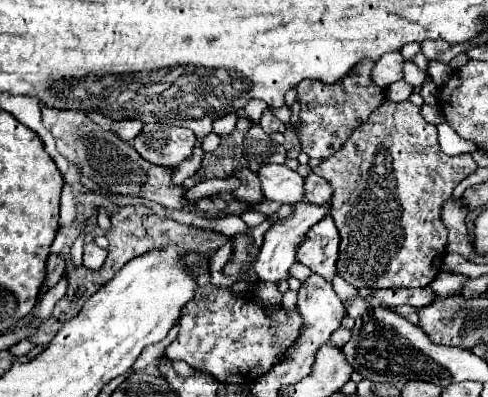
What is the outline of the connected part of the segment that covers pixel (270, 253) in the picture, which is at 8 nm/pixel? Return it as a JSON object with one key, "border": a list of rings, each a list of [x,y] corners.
{"border":[[[297,203],[293,205],[295,207],[295,213],[293,217],[281,221],[281,223],[275,223],[267,233],[265,233],[265,241],[257,253],[257,259],[253,261],[251,269],[257,277],[259,283],[281,283],[281,281],[287,281],[289,279],[289,269],[291,265],[295,263],[295,249],[297,249],[297,243],[301,243],[305,231],[309,227],[313,227],[317,221],[321,221],[321,217],[325,217],[329,213],[329,203],[327,205],[311,205],[311,203]]]}

